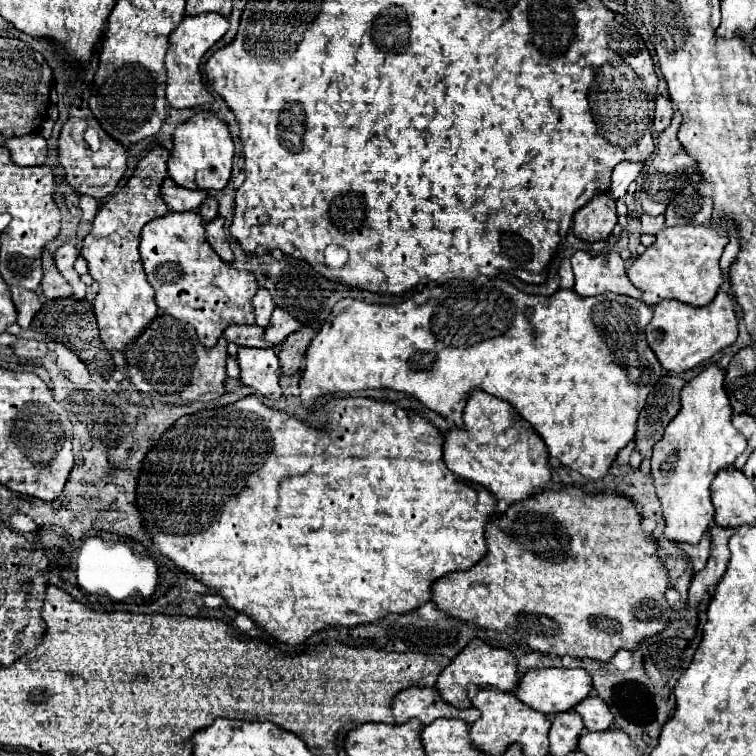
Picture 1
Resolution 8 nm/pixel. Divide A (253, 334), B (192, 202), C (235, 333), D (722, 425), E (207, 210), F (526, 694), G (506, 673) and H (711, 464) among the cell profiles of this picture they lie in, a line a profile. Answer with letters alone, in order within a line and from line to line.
A C
B
D H
E
F
G

